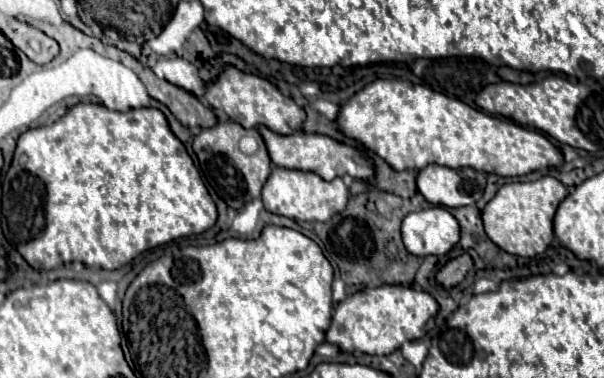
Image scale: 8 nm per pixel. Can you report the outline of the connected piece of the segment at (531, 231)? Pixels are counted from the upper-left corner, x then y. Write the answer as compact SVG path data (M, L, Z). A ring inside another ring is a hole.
M546 175L536 181L516 181L506 183L498 189L494 199L482 209L482 221L486 235L492 243L496 243L500 249L520 255L520 257L534 257L548 249L548 245L554 239L554 213L560 205L560 201L568 195L568 189L554 177Z

